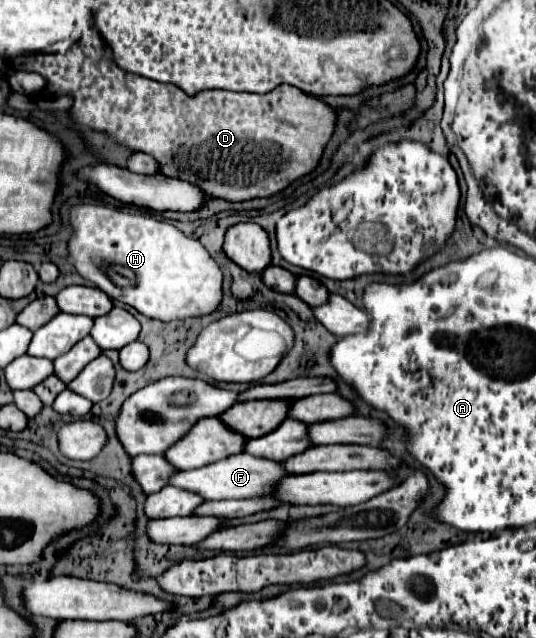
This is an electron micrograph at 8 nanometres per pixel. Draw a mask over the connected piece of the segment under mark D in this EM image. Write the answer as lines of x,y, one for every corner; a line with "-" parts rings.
95,28
89,30
65,54
29,54
21,56
17,62
21,70
35,70
43,76
46,87
42,96
52,98
73,94
75,102
69,114
75,122
95,130
107,130
129,148
151,154
159,162
161,174
193,182
213,198
243,202
251,198
269,198
285,190
291,182
317,168
327,142
335,134
337,112
321,98
309,96
295,86
281,84
267,94
205,90
197,96
187,96
173,84
161,84
121,70
113,60
113,52

